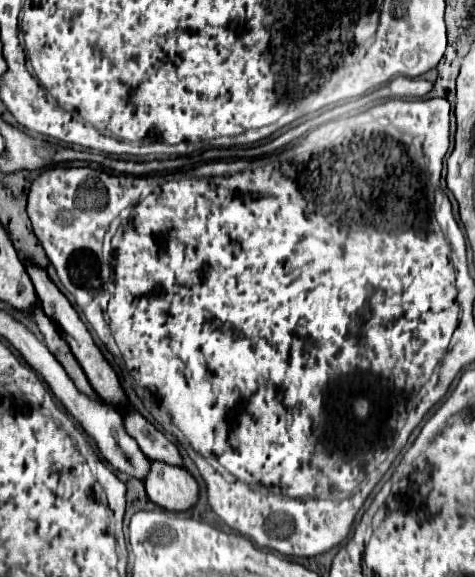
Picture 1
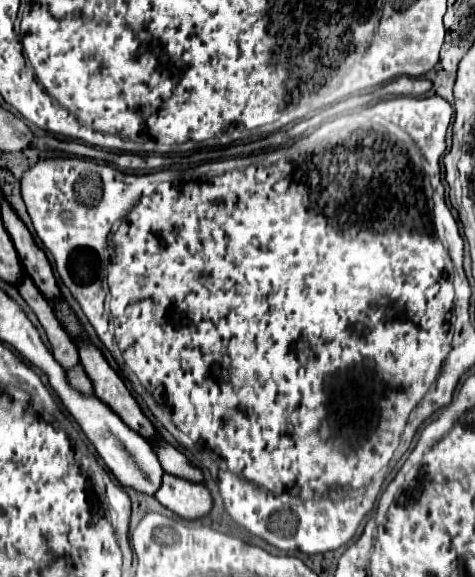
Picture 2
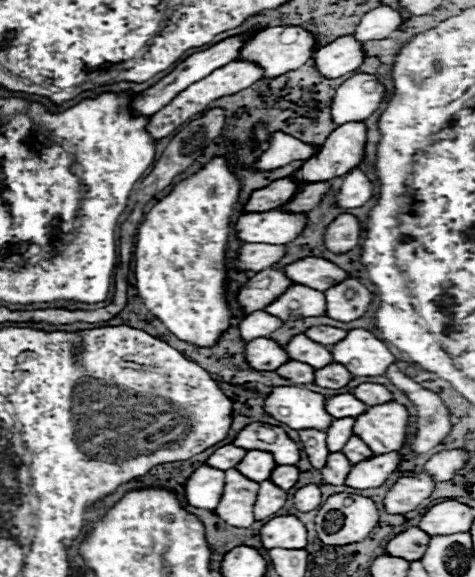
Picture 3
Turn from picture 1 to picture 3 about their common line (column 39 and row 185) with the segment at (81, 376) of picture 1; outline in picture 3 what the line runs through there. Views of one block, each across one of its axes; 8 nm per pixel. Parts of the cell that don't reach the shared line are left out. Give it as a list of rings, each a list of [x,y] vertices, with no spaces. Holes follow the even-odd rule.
[[[328,182],[306,184],[306,186],[302,186],[302,188],[294,194],[294,198],[292,198],[286,206],[282,206],[282,208],[278,208],[278,210],[288,210],[288,212],[294,212],[294,214],[298,214],[298,212],[308,212],[308,210],[312,210],[312,208],[316,208],[316,206],[320,204],[320,198],[322,198],[326,192],[328,192]]]

